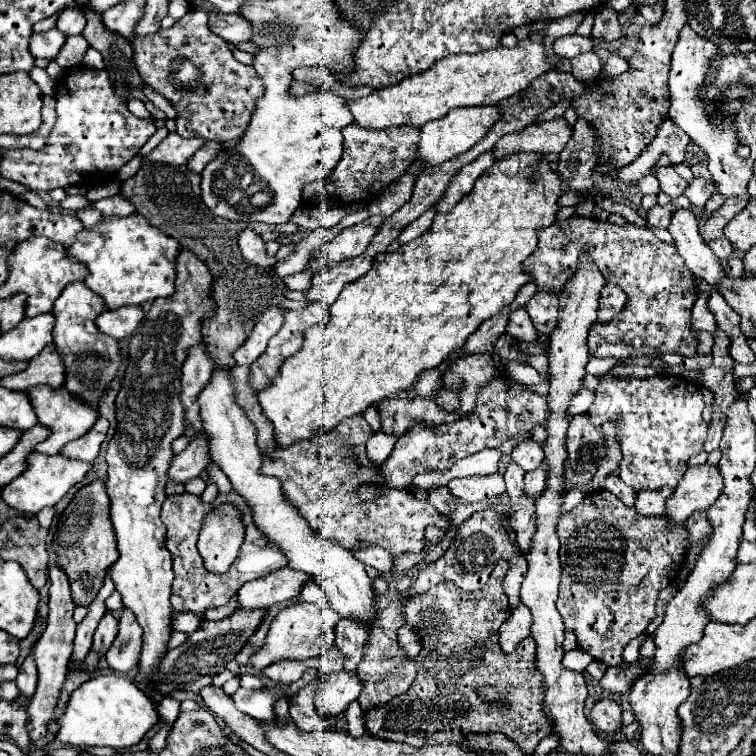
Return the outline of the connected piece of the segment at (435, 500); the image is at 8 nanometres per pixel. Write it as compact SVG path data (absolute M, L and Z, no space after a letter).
M440 487L440 489L434 489L432 493L428 493L428 501L448 519L448 501L454 499L452 493L448 493L446 487Z

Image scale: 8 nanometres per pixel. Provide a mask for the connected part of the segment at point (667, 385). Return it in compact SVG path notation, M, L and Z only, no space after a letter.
M604 375L594 393L596 399L586 415L594 427L616 423L616 441L622 451L618 477L636 493L664 485L674 489L688 469L688 459L702 451L708 435L708 423L702 419L704 401L700 385L676 375L652 375L644 379Z

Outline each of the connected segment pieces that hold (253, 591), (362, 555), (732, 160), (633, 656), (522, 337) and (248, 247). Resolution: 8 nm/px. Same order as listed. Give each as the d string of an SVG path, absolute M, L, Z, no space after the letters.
M290 567L272 571L270 575L246 583L238 591L240 609L268 609L276 603L284 603L290 599L296 599L304 587L306 581L312 577L304 571L296 571Z
M362 547L360 551L352 551L356 559L362 559L362 563L374 567L380 575L388 573L392 569L392 555L380 547Z
M684 25L680 29L678 43L676 43L676 49L672 53L672 69L668 73L670 119L706 153L708 171L712 173L718 191L724 197L732 197L732 195L740 195L742 197L742 195L746 195L746 187L748 187L748 181L752 177L754 161L750 157L746 157L746 159L738 157L736 149L738 149L740 141L738 141L738 135L736 135L736 131L732 127L734 115L730 115L724 109L724 105L720 103L720 97L716 97L716 105L718 105L718 115L722 115L722 123L720 125L712 125L716 111L712 111L712 109L708 109L704 105L704 95L702 95L704 77L710 71L712 55L718 55L718 53L720 51L718 51L718 47L712 41L700 37L688 25Z
M640 635L640 637L632 639L632 641L624 647L624 651L622 651L622 661L624 661L624 663L634 663L634 661L640 659L638 649L640 649L640 645L642 645L644 639L646 639L646 635Z
M518 309L510 315L510 323L506 327L506 333L510 337L514 337L516 341L540 341L542 337L536 333L536 327L530 321L530 315L526 313L526 309Z
M252 229L240 231L240 235L238 235L238 247L240 247L242 255L248 261L252 261L252 263L256 263L260 267L274 267L278 263L276 257L272 257L272 255L266 253L262 237L258 233L254 233Z

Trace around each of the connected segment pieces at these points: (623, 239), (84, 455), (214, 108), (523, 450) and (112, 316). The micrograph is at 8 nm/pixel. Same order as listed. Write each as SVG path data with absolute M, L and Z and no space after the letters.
M570 217L566 221L554 223L538 231L538 247L536 251L524 261L530 279L538 283L538 289L550 289L560 295L560 287L568 275L576 273L576 261L584 249L590 249L600 273L608 283L618 285L628 295L628 307L620 311L620 319L616 323L608 323L608 327L596 327L592 323L592 335L588 337L588 349L594 357L658 357L662 353L678 353L682 357L696 355L698 347L698 333L692 329L692 305L698 299L696 291L696 277L684 265L684 259L678 255L674 245L660 241L648 227L636 227L626 223L624 227L612 225L608 221L598 221L590 217Z
M100 417L86 435L66 443L60 453L68 455L70 459L82 459L82 461L92 463L96 459L96 455L100 453L100 445L106 439L106 431L108 431L108 421L104 417Z
M190 9L182 19L174 23L174 27L160 29L158 33L148 37L132 39L132 47L134 47L134 61L142 81L176 105L180 113L176 119L178 135L202 137L208 141L234 141L244 135L250 123L250 115L254 111L254 103L264 91L264 81L260 79L260 75L256 75L254 67L236 61L232 57L230 45L210 31L208 13L204 13L202 9Z
M536 441L520 443L520 445L512 451L512 461L514 461L516 465L520 465L524 471L534 471L534 469L540 467L542 461L544 461L544 449L542 449Z
M120 307L120 311L104 311L96 319L96 325L102 333L122 341L130 339L136 333L142 319L144 319L142 307Z

